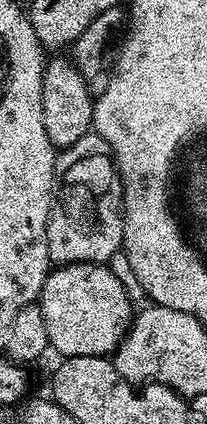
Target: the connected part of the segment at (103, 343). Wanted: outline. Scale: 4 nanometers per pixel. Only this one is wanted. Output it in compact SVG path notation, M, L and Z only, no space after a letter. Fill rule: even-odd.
M76 262L53 268L44 280L38 304L42 319L46 319L49 346L57 349L61 358L115 354L134 316L134 301L128 296L126 287L107 264L94 262Z

